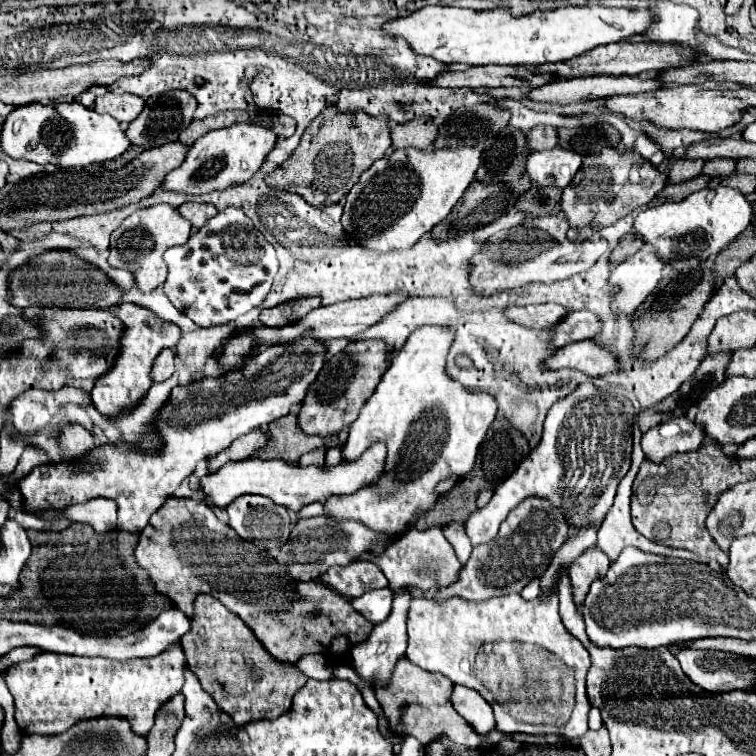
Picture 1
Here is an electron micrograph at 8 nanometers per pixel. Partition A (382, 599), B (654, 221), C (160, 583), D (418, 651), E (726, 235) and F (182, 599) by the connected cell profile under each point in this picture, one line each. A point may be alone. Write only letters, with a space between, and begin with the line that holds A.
A
B E
C F
D

